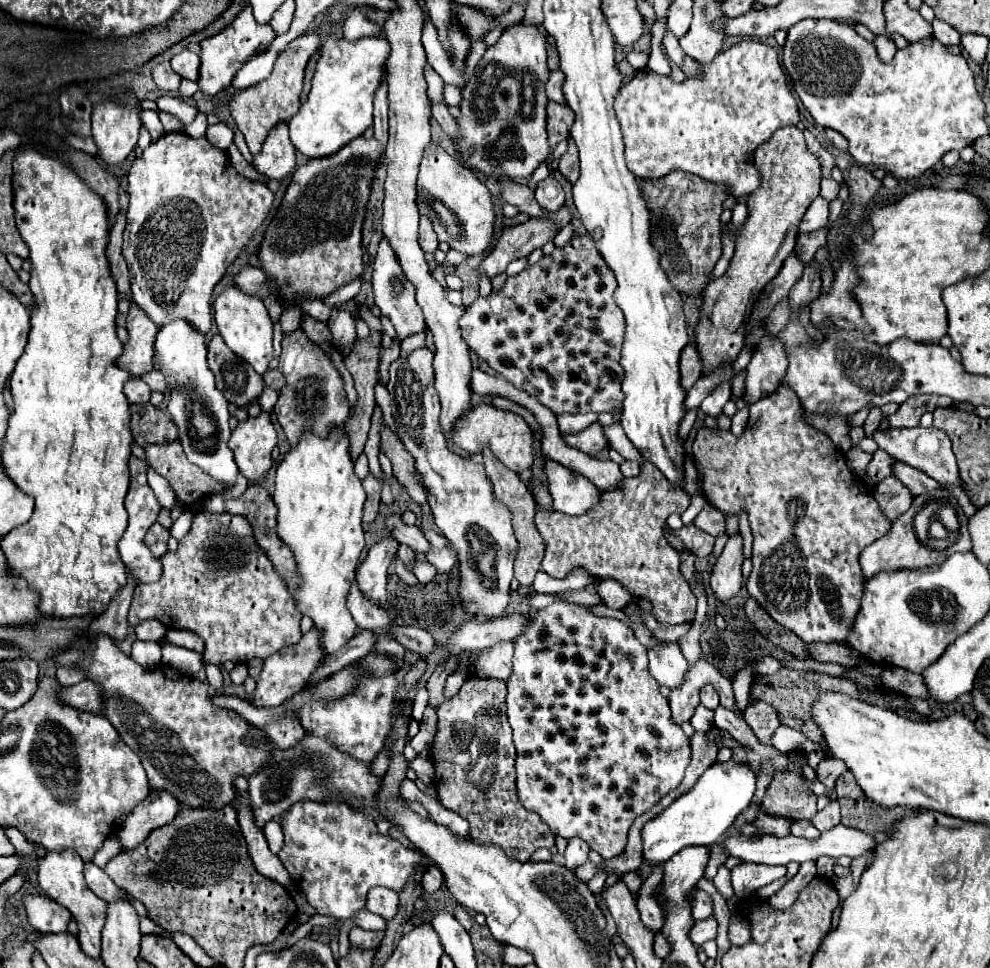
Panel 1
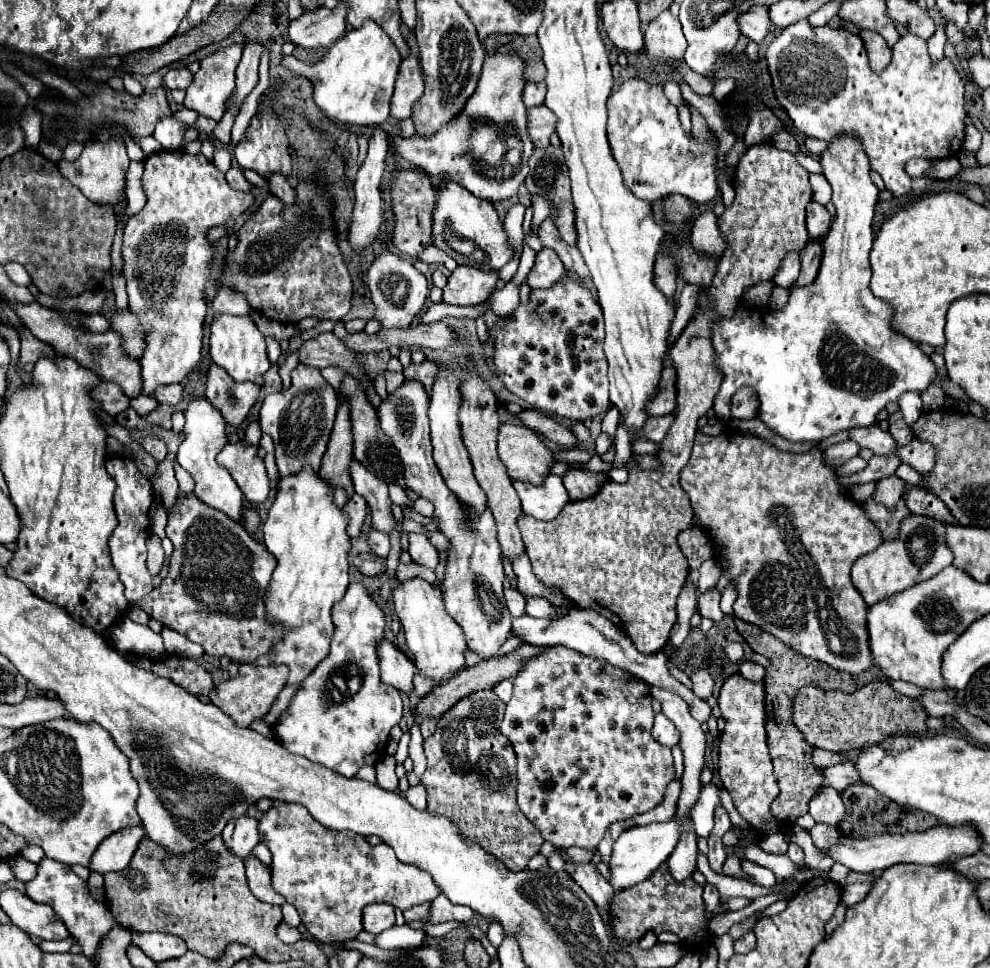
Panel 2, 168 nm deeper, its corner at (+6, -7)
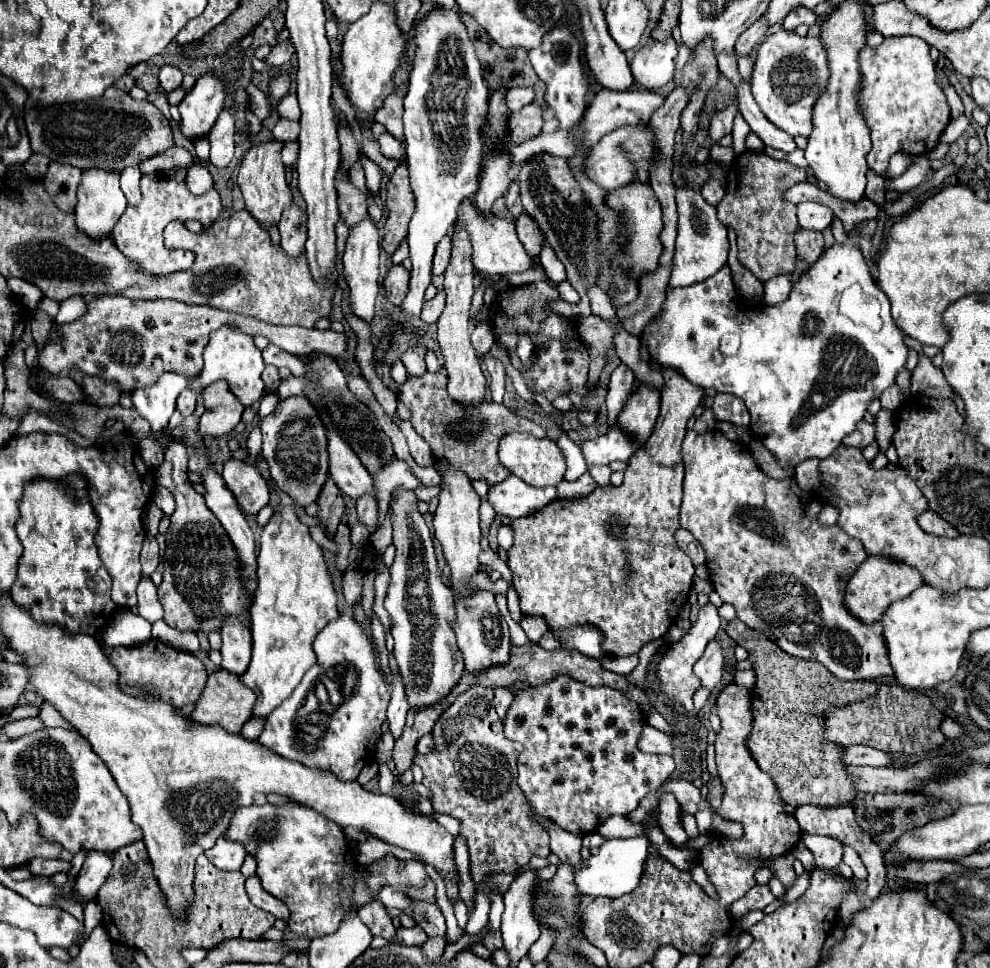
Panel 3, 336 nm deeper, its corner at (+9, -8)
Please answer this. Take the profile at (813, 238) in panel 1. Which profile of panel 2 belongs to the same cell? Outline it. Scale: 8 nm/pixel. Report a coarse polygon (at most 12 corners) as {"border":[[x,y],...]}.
{"border":[[790,251],[774,283],[790,289],[800,271],[800,251]]}

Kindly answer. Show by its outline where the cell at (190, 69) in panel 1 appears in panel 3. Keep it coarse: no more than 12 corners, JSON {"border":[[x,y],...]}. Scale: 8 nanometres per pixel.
{"border":[[171,64],[159,72],[165,92],[181,86],[183,72]]}

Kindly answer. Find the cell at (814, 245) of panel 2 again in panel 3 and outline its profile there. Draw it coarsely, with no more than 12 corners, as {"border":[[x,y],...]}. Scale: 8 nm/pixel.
{"border":[[797,228],[797,254],[813,264],[823,254],[821,232]]}

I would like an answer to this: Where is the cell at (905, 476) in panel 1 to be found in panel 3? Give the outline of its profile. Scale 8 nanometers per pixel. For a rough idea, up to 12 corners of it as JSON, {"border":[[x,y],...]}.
{"border":[[931,510],[919,516],[925,532],[957,538],[959,532]]}

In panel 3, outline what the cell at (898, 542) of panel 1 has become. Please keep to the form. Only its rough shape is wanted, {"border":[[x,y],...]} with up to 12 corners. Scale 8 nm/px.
{"border":[[869,556],[845,588],[845,608],[879,622],[921,578],[907,564]]}

